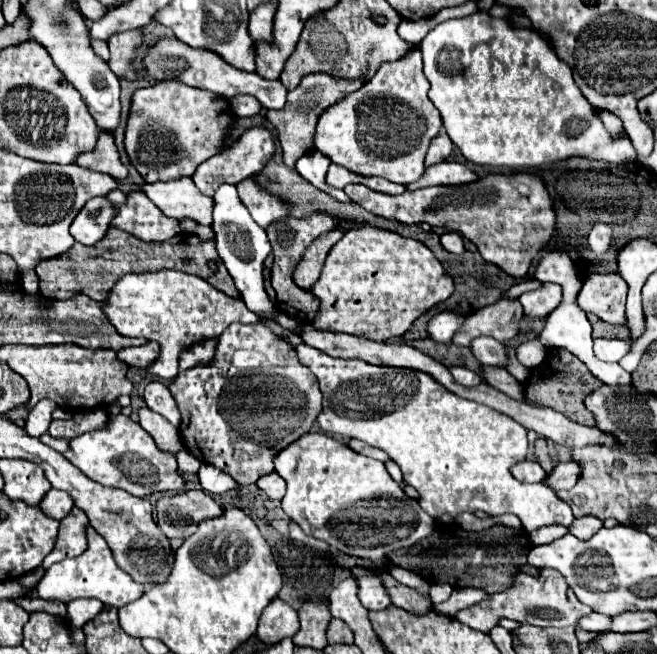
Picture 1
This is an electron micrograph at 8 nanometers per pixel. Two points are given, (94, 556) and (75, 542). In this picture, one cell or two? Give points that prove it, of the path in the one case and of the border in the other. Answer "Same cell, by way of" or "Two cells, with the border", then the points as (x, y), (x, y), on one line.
Two cells, with the border (45, 569), (62, 560), (71, 557), (75, 558), (83, 554), (88, 549), (87, 529), (89, 526)

